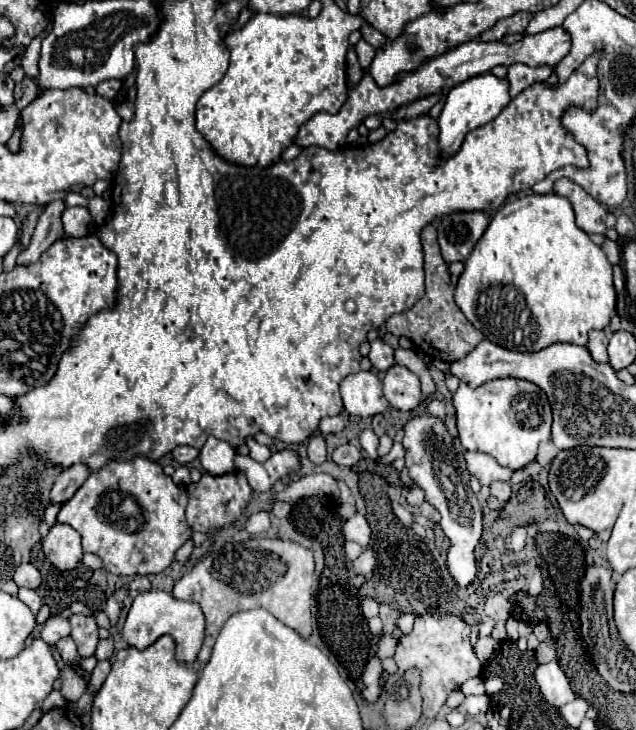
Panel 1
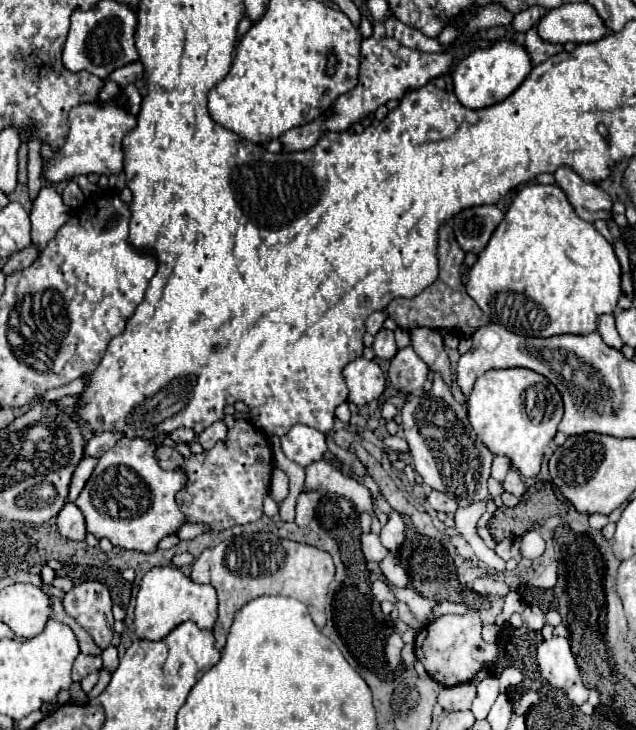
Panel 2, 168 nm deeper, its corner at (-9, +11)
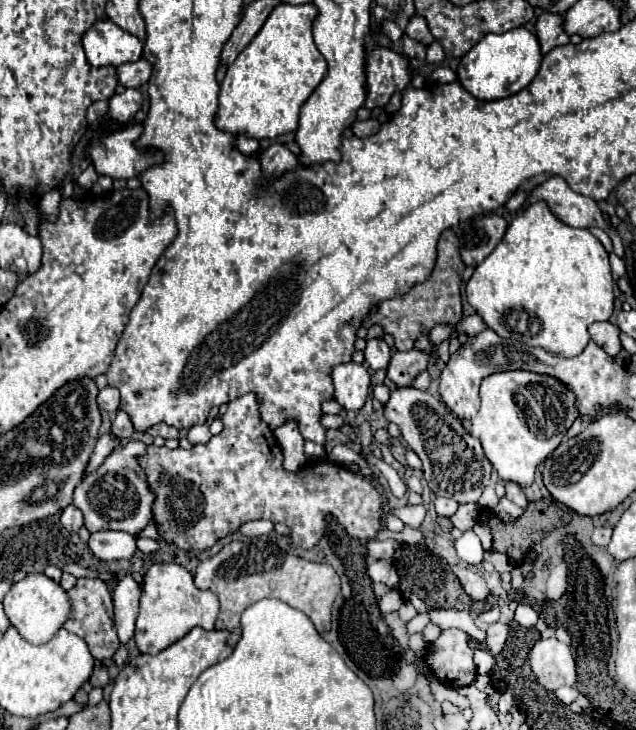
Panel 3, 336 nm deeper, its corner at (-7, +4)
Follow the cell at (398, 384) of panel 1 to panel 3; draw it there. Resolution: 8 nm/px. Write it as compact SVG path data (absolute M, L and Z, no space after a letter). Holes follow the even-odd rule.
M408 350L408 352L394 352L390 364L388 364L388 378L398 386L406 388L412 386L414 378L426 370L430 356L418 350Z

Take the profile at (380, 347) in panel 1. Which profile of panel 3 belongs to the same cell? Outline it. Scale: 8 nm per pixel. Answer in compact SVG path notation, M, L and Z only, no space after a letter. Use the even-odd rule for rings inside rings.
M372 338L368 340L366 348L364 348L364 358L366 358L366 364L372 368L372 370L380 370L380 368L388 368L390 364L390 346L382 340L382 338Z

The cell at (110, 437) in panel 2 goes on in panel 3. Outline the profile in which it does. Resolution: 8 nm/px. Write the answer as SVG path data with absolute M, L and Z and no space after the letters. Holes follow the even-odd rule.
M118 410L114 422L112 422L112 428L110 428L110 434L118 440L124 440L124 438L130 438L134 434L134 426L132 422L128 420L128 414L124 410Z

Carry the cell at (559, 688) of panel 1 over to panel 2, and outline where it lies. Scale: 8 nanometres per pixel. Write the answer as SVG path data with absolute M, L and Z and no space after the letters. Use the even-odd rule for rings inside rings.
M552 637L542 641L538 645L536 661L542 677L554 687L568 689L580 677L578 665L574 661L574 655L570 651L570 643L566 637Z

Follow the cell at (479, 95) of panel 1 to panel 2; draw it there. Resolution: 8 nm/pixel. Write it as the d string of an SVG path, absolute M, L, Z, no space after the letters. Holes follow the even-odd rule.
M502 37L502 39L496 39L488 47L472 49L464 59L458 61L458 65L452 71L454 91L456 91L458 101L468 109L490 107L506 99L510 93L514 93L518 85L528 77L530 71L532 71L532 61L526 47L512 39Z

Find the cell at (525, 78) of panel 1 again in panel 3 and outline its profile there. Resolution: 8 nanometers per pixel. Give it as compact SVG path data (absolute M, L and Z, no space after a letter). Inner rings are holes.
M544 12L542 16L538 16L536 26L534 26L534 34L540 42L542 54L550 52L556 46L570 42L568 34L562 30L562 16L556 16L556 14L550 14L550 12Z

